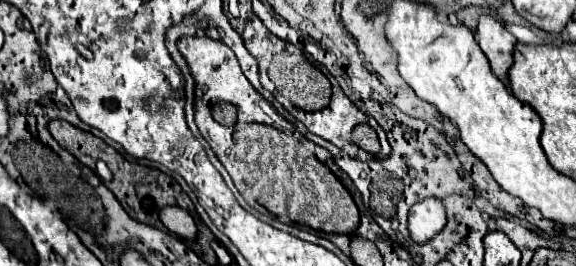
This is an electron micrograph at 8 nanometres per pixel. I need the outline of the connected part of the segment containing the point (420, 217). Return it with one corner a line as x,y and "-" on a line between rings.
428,197
418,205
410,207
408,215
408,233
416,243
430,241
442,227
446,225
446,211
442,209
442,201

